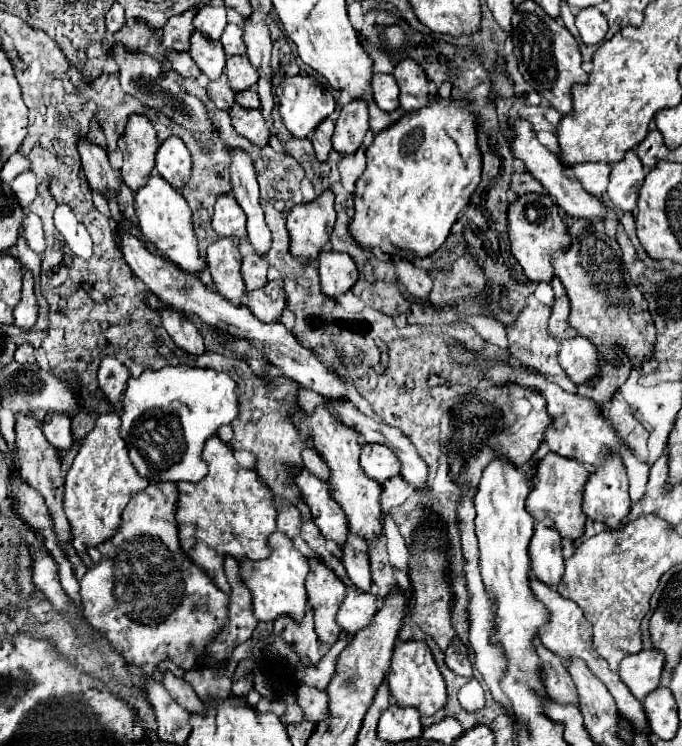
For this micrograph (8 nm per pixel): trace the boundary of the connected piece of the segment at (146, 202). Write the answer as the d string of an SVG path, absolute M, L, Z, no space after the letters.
M150 174L146 186L134 192L134 210L142 236L150 240L168 260L194 276L204 270L204 262L198 256L198 240L192 230L192 212L184 196L166 184L160 174Z

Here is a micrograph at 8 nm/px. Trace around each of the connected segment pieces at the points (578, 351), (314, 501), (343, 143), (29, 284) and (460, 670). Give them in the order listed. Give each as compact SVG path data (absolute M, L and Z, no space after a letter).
M582 336L568 338L560 348L560 366L574 384L586 384L600 374L600 360L590 340Z
M296 470L296 482L302 490L306 504L312 510L314 522L320 528L322 536L342 548L350 536L350 528L346 522L346 514L342 514L338 502L332 500L326 482L308 474L306 470Z
M354 98L346 106L342 106L340 118L336 120L336 128L334 128L334 136L332 136L334 150L338 150L340 154L356 152L362 144L362 138L364 138L366 130L368 130L368 102L364 98Z
M26 272L24 284L22 284L22 300L14 308L14 326L22 330L32 330L38 320L38 304L34 296L34 280L32 274Z
M454 638L446 648L446 664L460 676L472 676L472 664L468 660L468 650L460 638Z

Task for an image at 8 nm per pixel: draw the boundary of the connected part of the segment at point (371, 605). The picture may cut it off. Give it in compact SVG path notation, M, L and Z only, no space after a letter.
M348 590L336 614L336 622L342 626L342 630L354 634L360 628L368 626L376 610L378 610L378 600L374 594Z

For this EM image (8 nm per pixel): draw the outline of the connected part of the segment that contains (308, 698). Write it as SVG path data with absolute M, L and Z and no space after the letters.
M298 686L298 702L304 710L304 718L312 724L318 724L330 716L328 712L328 694L312 688L312 686Z

